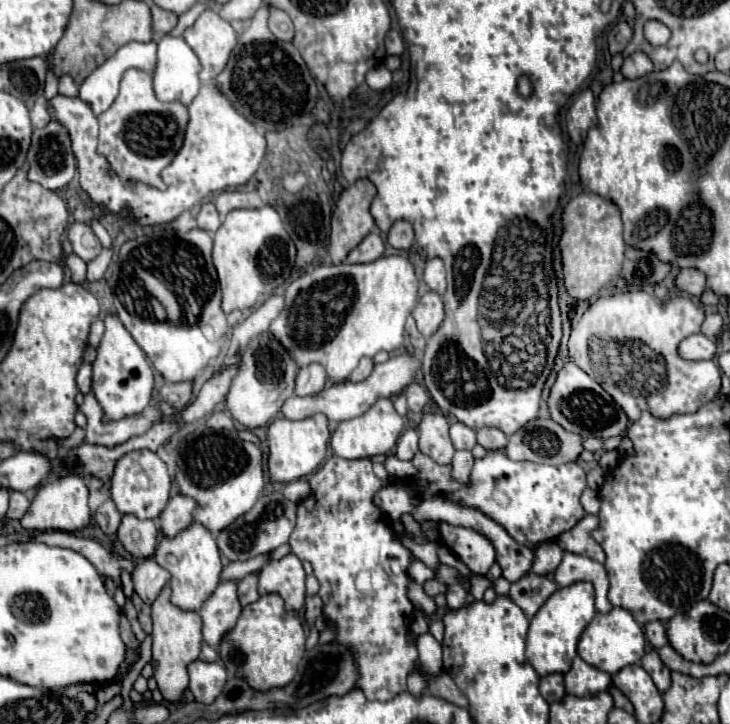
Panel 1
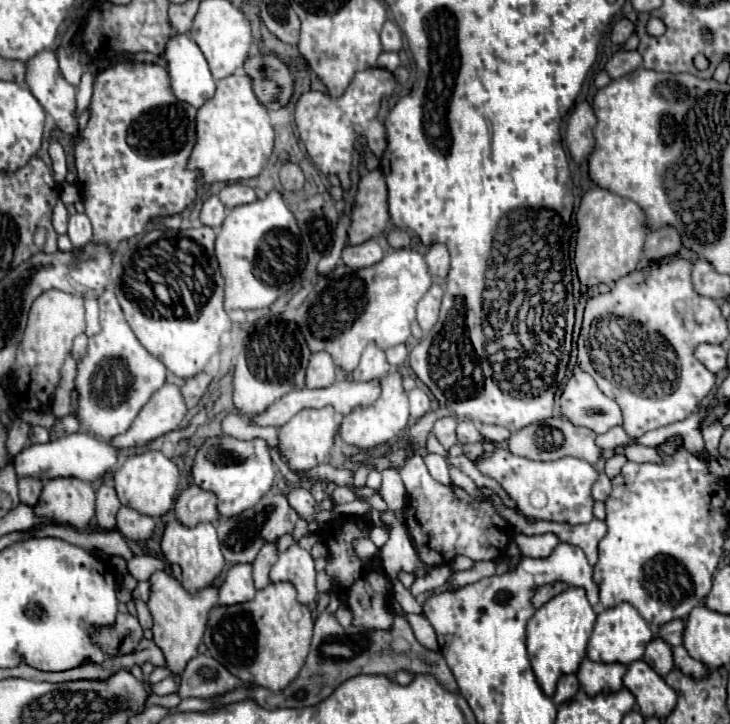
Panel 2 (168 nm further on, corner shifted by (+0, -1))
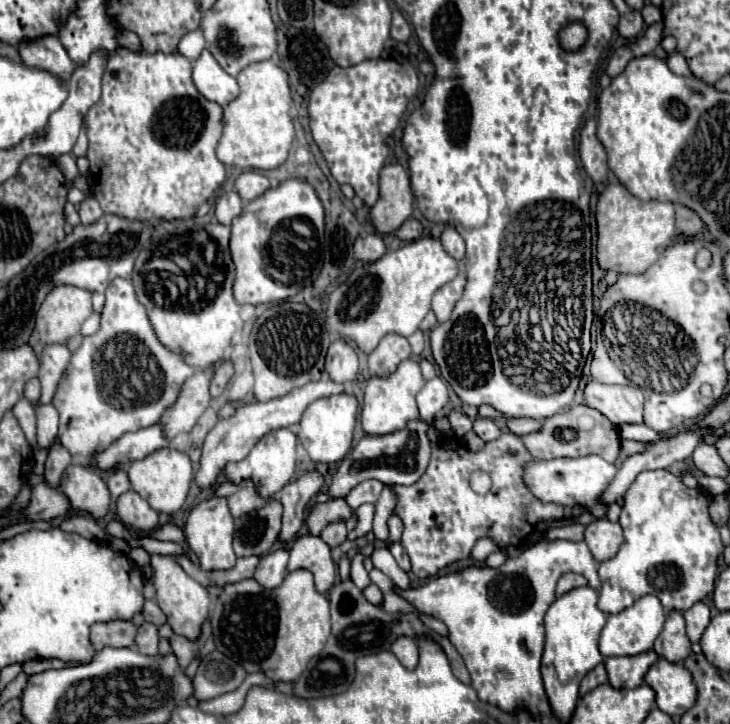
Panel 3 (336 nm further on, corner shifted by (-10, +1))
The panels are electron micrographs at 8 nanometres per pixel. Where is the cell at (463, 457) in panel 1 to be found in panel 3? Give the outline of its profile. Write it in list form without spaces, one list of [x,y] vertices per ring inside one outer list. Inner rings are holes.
[[[600,518],[586,526],[584,542],[588,544],[592,556],[598,562],[610,560],[616,556],[620,544],[622,544],[622,528],[618,522],[610,522],[608,518]]]

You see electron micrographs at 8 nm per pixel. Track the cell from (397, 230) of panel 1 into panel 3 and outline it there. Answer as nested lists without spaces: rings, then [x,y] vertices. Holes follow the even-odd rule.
[[[410,218],[410,220],[406,220],[406,222],[404,222],[404,224],[398,228],[396,236],[398,236],[400,240],[404,240],[404,242],[412,242],[412,240],[418,240],[418,238],[422,236],[422,224],[420,224],[418,220]]]

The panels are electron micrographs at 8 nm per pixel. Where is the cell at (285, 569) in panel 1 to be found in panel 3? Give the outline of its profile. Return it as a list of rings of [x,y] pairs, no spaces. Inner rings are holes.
[[[298,536],[290,548],[288,572],[308,570],[314,576],[316,590],[326,594],[336,582],[336,564],[330,558],[330,546],[318,536]]]

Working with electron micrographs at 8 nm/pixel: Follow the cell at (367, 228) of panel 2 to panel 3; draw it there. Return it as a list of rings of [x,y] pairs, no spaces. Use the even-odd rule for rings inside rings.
[[[388,164],[380,170],[380,196],[370,208],[370,218],[380,234],[396,232],[412,214],[414,196],[408,172],[400,164]]]

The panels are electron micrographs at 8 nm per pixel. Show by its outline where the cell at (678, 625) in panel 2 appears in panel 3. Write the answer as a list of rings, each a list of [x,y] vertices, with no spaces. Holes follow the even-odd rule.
[[[698,602],[696,606],[692,606],[692,610],[684,612],[684,618],[686,618],[686,634],[688,634],[690,642],[698,642],[702,632],[706,630],[706,626],[710,622],[708,606]]]

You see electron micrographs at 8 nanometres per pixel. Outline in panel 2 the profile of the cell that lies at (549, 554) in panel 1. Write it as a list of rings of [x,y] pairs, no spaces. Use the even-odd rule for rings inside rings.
[[[516,534],[514,544],[518,546],[522,556],[542,558],[542,556],[548,556],[560,544],[560,540],[556,534],[536,534],[536,536]]]

